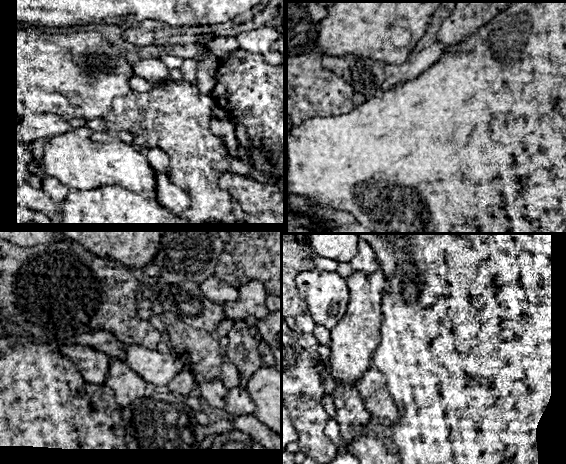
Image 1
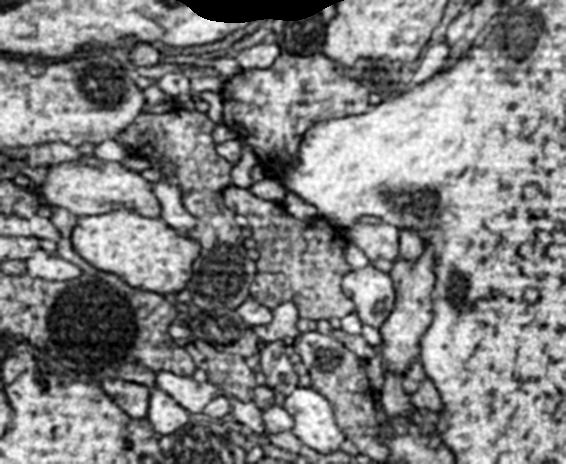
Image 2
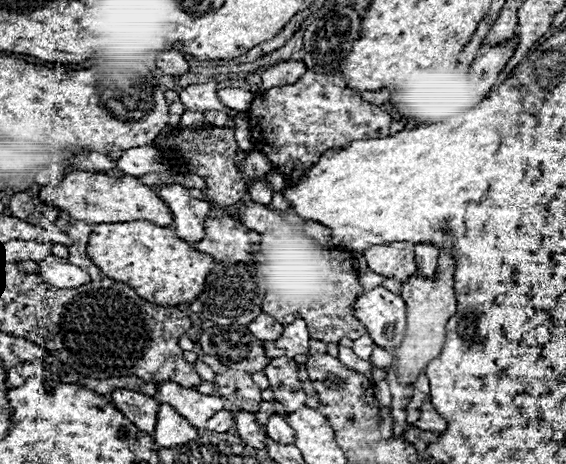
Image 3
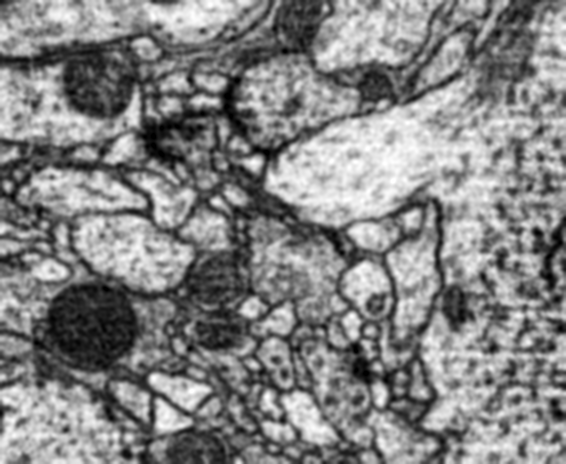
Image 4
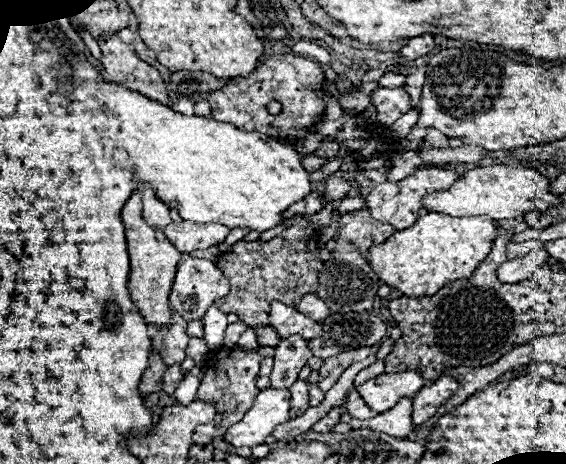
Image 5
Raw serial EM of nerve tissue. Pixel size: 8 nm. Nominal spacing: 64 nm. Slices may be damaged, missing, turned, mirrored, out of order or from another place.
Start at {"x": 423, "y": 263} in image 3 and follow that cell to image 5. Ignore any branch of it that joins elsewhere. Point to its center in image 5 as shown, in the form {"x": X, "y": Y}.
{"x": 153, "y": 210}

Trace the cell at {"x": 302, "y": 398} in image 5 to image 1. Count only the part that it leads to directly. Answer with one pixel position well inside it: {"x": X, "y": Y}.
{"x": 239, "y": 404}

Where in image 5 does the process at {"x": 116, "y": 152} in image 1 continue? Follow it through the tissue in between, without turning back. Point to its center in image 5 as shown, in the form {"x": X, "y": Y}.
{"x": 503, "y": 192}

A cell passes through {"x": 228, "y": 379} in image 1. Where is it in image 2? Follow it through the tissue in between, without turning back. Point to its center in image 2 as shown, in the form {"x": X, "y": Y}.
{"x": 265, "y": 397}

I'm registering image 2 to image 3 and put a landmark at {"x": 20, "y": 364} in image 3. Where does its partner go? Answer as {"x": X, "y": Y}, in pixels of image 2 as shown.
{"x": 11, "y": 361}

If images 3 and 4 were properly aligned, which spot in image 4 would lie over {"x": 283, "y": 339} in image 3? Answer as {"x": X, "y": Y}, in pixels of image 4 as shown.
{"x": 272, "y": 321}

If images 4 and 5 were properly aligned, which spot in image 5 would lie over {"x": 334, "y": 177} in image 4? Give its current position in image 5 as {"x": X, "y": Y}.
{"x": 231, "y": 177}

